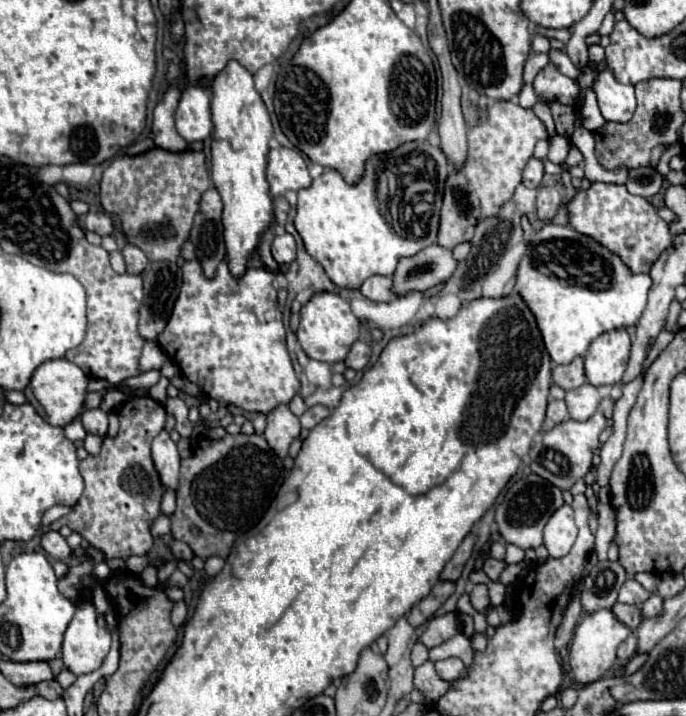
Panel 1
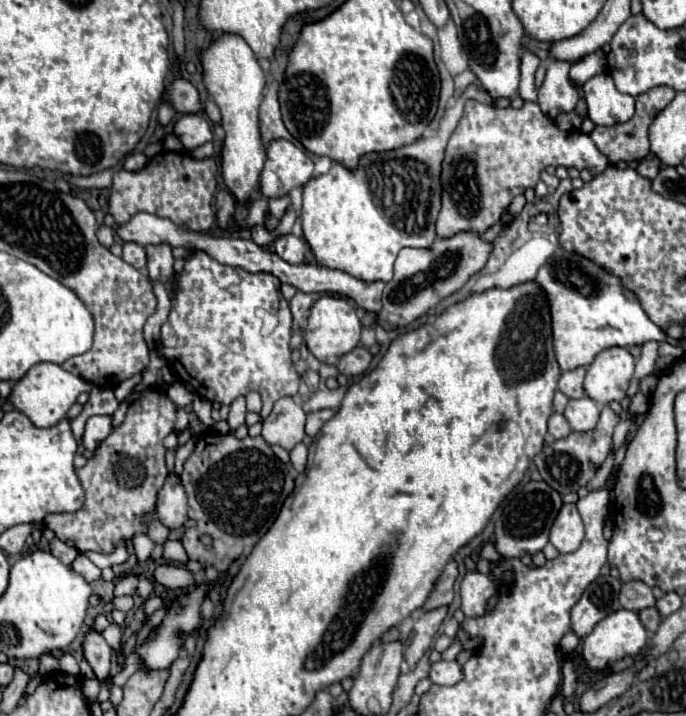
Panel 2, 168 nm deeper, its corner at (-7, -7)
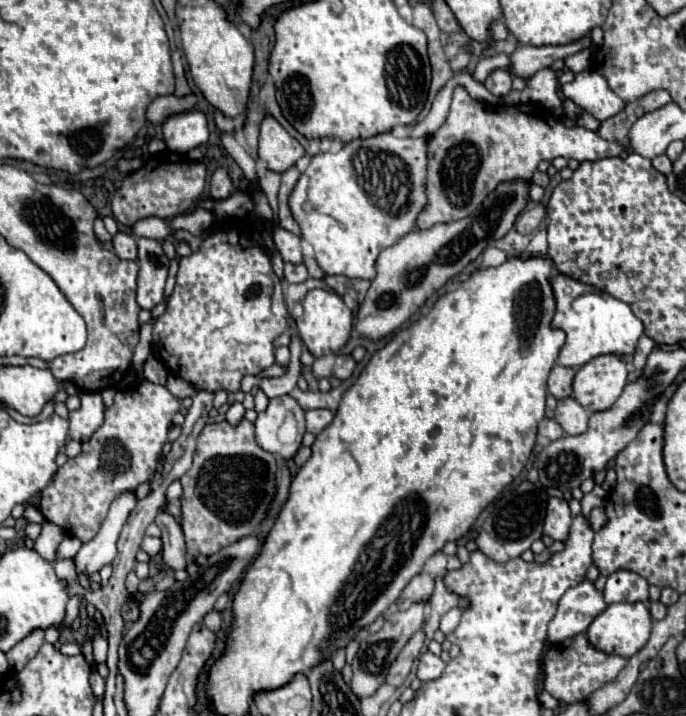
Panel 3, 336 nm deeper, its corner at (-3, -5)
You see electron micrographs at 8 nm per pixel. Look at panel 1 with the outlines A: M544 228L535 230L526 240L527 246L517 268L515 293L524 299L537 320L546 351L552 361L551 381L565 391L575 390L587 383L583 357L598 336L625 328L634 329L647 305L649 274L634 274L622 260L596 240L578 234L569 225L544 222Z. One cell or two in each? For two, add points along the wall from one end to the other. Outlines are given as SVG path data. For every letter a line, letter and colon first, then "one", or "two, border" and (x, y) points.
A: two, border (582, 357), (579, 356), (568, 363), (555, 364), (553, 366)

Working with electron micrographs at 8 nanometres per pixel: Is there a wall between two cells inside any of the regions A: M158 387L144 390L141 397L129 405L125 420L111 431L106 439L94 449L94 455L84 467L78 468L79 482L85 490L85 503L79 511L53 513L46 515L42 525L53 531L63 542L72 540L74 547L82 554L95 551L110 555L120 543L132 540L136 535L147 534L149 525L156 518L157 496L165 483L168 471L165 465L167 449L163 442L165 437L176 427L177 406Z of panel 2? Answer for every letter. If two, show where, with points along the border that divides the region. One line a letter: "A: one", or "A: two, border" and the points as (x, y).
A: one

